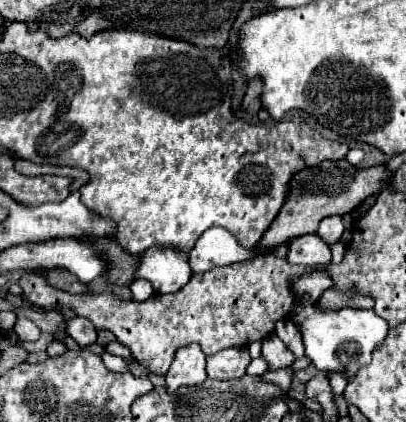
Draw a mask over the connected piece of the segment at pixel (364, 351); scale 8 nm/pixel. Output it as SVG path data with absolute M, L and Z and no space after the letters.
M311 302L295 304L293 320L301 326L305 352L321 372L341 372L355 376L363 364L371 362L371 356L379 344L387 338L389 324L379 318L373 310L351 310L343 308L337 312L319 312L321 308Z

